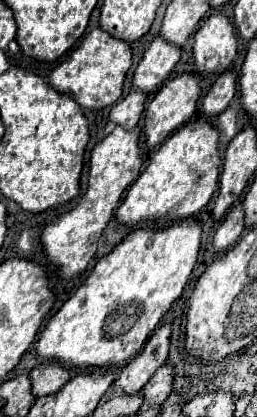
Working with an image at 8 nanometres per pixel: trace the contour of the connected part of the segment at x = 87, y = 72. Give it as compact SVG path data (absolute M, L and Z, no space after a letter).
M93 29L89 31L81 45L71 51L49 75L49 83L51 87L55 87L57 91L71 95L83 109L101 109L105 105L117 103L117 99L121 97L121 89L123 89L123 81L125 75L129 71L133 63L133 51L131 45L115 39L113 35L109 35L103 29Z

